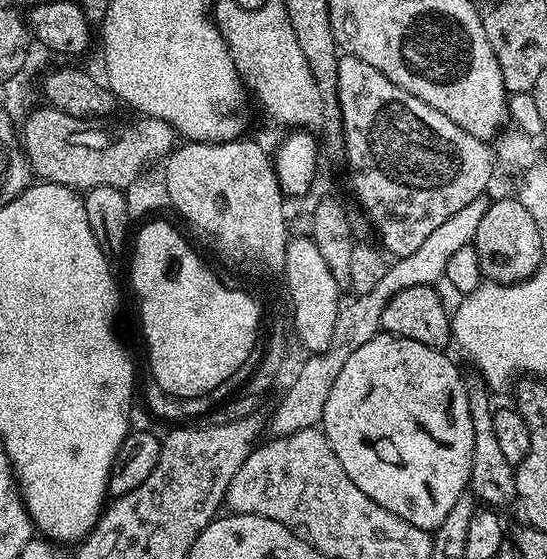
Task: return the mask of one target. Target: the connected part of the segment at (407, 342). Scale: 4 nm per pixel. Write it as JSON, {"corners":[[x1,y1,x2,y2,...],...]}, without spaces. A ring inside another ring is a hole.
{"corners":[[378,334,374,338,370,338,370,342,366,342,366,346,358,346,358,350,354,350,354,354,350,354,350,358,346,358,346,366,342,366,342,370,338,370,338,378,334,378,334,386,330,386,330,394,326,398,322,421,324,437,330,442,330,450,334,450,338,462,342,462,342,470,346,470,346,474,350,474,350,482,354,482,354,486,358,486,358,490,362,490,362,494,366,494,366,498,370,498,374,502,378,502,378,506,390,510,390,514,398,514,398,518,425,530,434,530,438,527,445,520,446,514,450,514,454,502,458,502,458,498,469,491,468,479,472,473,474,422,470,422,468,391,464,388,465,377,460,376,455,362,447,356,448,354,447,351,422,346,422,342,414,342,410,338,401,336]]}

